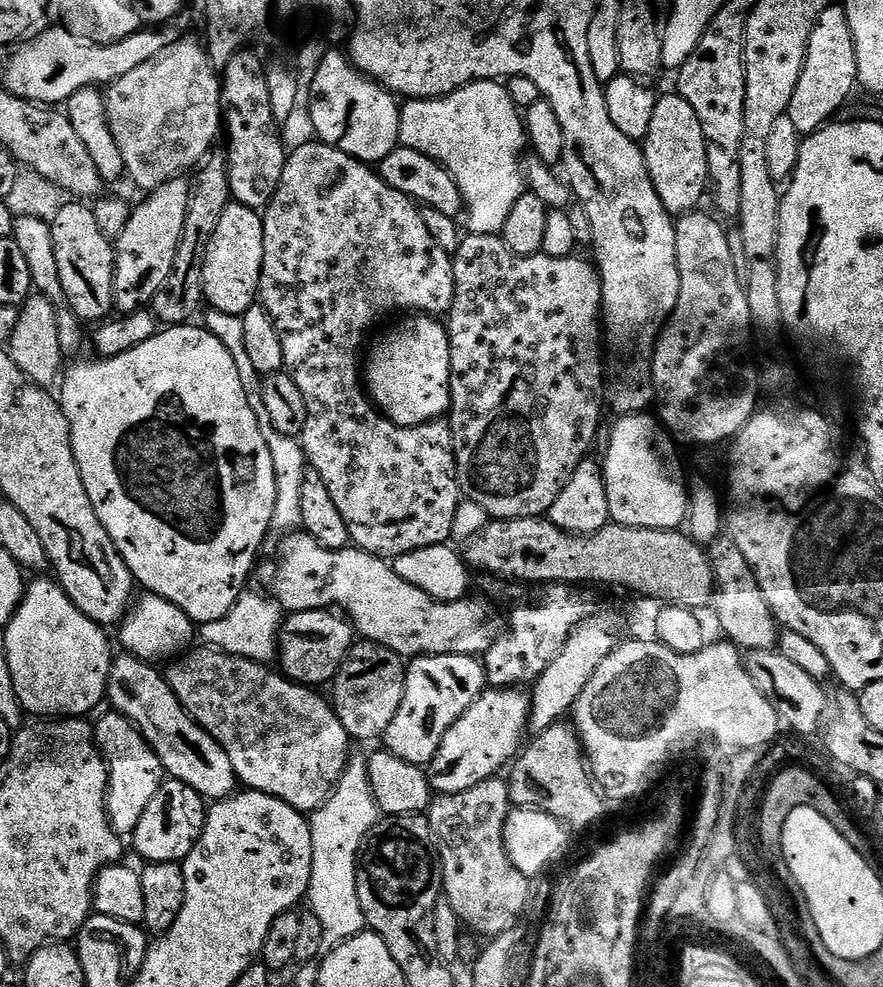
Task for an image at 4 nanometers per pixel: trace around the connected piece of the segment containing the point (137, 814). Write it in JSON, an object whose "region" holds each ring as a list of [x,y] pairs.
{"region":[[[108,710],[100,721],[95,721],[94,727],[96,744],[108,764],[108,821],[121,838],[131,838],[138,826],[138,818],[142,818],[146,806],[150,806],[150,798],[158,794],[166,773],[158,754],[154,754],[136,725],[122,713]]]}

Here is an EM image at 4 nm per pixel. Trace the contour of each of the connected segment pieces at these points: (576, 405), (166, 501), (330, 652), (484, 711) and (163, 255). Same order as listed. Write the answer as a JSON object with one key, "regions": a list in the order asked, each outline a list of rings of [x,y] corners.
{"regions":[[[[468,234],[461,239],[458,250],[452,256],[452,269],[454,270],[454,302],[452,309],[446,314],[446,327],[448,330],[448,341],[450,342],[450,362],[452,363],[452,381],[450,390],[452,391],[452,406],[450,409],[450,423],[452,425],[452,446],[456,450],[456,478],[460,481],[460,490],[465,497],[468,496],[484,512],[489,512],[489,517],[497,520],[517,520],[518,518],[530,518],[531,516],[543,517],[554,506],[554,498],[562,494],[566,482],[570,482],[570,474],[578,470],[578,466],[589,455],[592,443],[596,440],[596,431],[600,428],[600,411],[606,408],[606,356],[600,353],[602,348],[602,301],[600,298],[600,274],[591,263],[584,260],[576,260],[575,255],[554,258],[553,256],[519,256],[514,254],[506,246],[506,242],[499,235],[490,234]]],[[[189,322],[165,327],[157,331],[154,338],[142,342],[142,346],[126,350],[126,354],[78,361],[72,369],[69,367],[63,373],[58,399],[60,409],[70,422],[74,458],[78,462],[86,494],[90,494],[94,514],[98,514],[98,522],[106,526],[106,534],[110,534],[118,554],[122,554],[126,566],[132,571],[133,581],[139,587],[141,584],[151,595],[166,598],[166,602],[174,602],[174,606],[178,606],[182,614],[190,617],[193,624],[203,626],[218,622],[218,618],[226,615],[249,587],[248,579],[260,556],[260,547],[268,532],[273,531],[272,519],[278,486],[274,474],[274,458],[270,458],[270,446],[266,446],[266,438],[262,438],[258,418],[254,418],[254,410],[246,398],[242,378],[238,378],[238,366],[234,366],[230,350],[226,350],[226,346],[222,346],[220,339],[209,332],[207,327],[195,328],[194,325],[195,323]]],[[[319,608],[318,610],[291,613],[280,625],[279,671],[289,680],[293,680],[295,684],[320,686],[316,684],[325,683],[324,685],[327,685],[335,680],[353,643],[354,629],[351,620],[335,611]]],[[[494,687],[485,690],[470,706],[470,710],[466,710],[466,714],[462,714],[462,718],[458,718],[450,730],[446,730],[446,738],[442,738],[438,754],[434,754],[432,763],[427,765],[433,793],[442,796],[462,794],[462,790],[470,790],[470,786],[478,786],[478,782],[486,782],[503,773],[525,743],[529,707],[527,691]]],[[[181,178],[171,180],[154,191],[147,193],[144,201],[133,207],[130,222],[126,222],[126,230],[115,237],[116,308],[121,313],[139,312],[151,305],[154,294],[166,286],[170,278],[170,270],[174,270],[174,258],[178,254],[178,246],[182,238],[182,230],[186,226],[188,203],[192,197],[189,181]]]]}

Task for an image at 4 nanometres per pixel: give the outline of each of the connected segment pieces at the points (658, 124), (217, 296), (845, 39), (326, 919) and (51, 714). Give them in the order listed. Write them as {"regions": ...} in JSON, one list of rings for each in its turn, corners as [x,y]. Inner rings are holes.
{"regions":[[[[679,94],[672,96],[661,95],[654,106],[654,118],[650,118],[650,130],[642,141],[642,151],[646,170],[650,174],[650,182],[654,184],[654,190],[658,198],[662,200],[662,206],[673,218],[684,216],[688,212],[697,211],[701,207],[700,199],[704,192],[709,191],[708,159],[706,158],[706,138],[702,134],[702,124],[698,122],[698,114],[694,114],[694,108],[686,98]]],[[[235,202],[223,211],[218,229],[207,246],[203,267],[205,301],[215,311],[231,316],[243,314],[259,299],[262,259],[265,257],[265,228],[263,215],[254,208]]],[[[829,6],[822,10],[810,30],[802,74],[798,78],[798,86],[794,86],[794,96],[790,98],[786,115],[790,122],[794,122],[794,130],[811,134],[824,127],[835,117],[832,115],[851,98],[852,91],[857,91],[859,79],[858,58],[848,25],[848,13],[843,7]]],[[[349,759],[342,778],[321,808],[311,813],[312,873],[306,897],[307,907],[322,922],[322,946],[331,950],[365,931],[362,906],[358,902],[356,869],[369,832],[381,819],[380,807],[370,786],[368,765],[363,759]]],[[[36,578],[36,580],[27,585],[24,600],[20,604],[18,610],[14,614],[14,618],[9,622],[8,627],[3,629],[2,634],[6,638],[6,658],[10,662],[10,678],[14,678],[14,690],[16,697],[20,703],[21,709],[25,713],[33,712],[36,718],[84,718],[92,712],[101,703],[106,700],[108,691],[108,675],[112,669],[114,659],[114,651],[108,645],[108,636],[101,625],[95,624],[90,618],[86,618],[86,614],[82,614],[82,610],[78,610],[78,606],[74,606],[74,602],[70,602],[70,598],[62,590],[62,586],[55,580],[40,580],[44,578]]]]}

